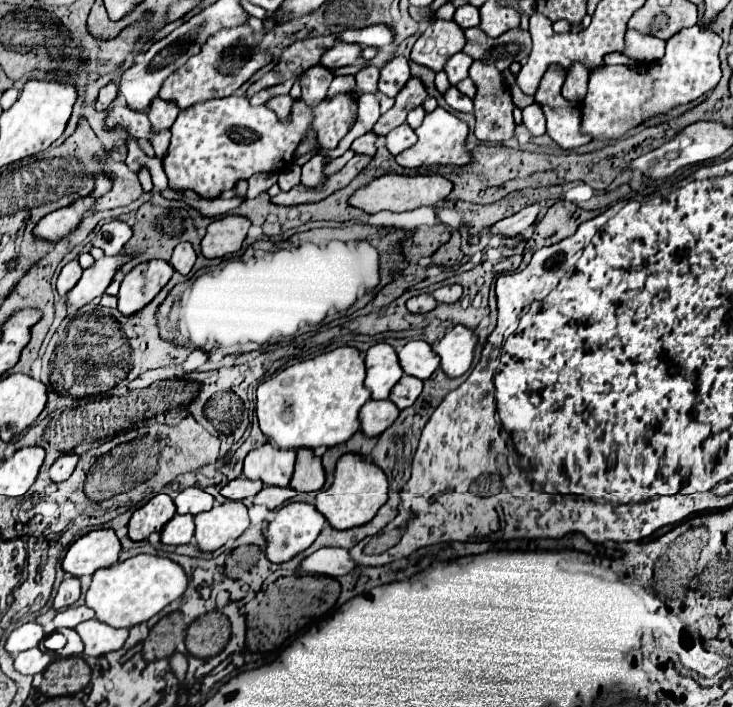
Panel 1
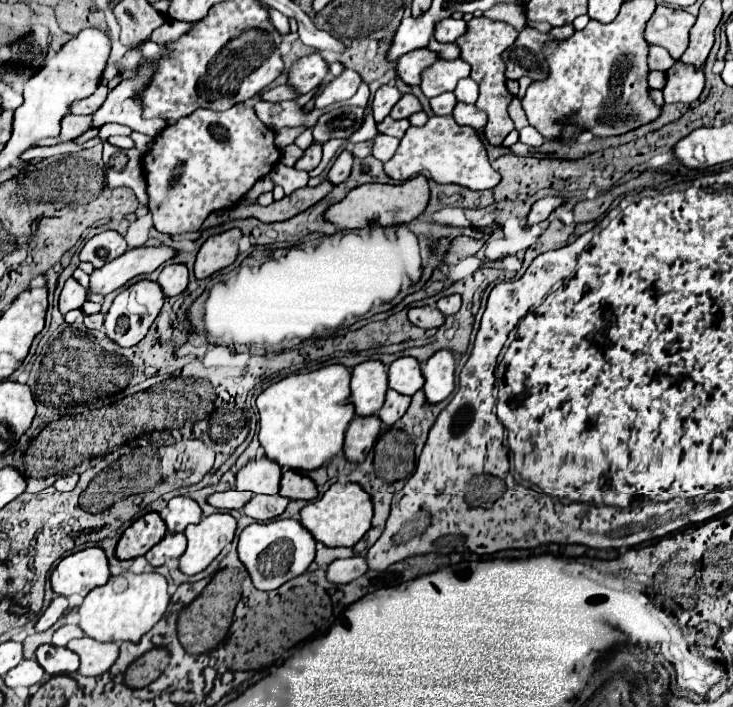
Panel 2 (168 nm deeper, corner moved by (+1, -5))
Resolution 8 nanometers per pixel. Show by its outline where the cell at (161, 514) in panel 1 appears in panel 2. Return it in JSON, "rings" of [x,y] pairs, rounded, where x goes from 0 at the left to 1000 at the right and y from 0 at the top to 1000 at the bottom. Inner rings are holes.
{"rings":[[[203,724],[192,733],[187,733],[165,758],[160,767],[157,789],[160,792],[179,792],[187,786],[195,786],[206,772],[217,769],[217,764],[225,758],[228,744],[220,736],[214,724]]]}

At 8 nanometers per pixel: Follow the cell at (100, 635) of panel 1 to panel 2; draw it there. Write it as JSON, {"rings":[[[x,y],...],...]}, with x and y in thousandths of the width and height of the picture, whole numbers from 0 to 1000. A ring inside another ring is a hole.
{"rings":[[[108,902],[108,905],[97,905],[94,919],[108,925],[111,931],[111,942],[108,942],[108,953],[111,956],[138,956],[141,950],[146,950],[154,936],[162,928],[162,914],[149,908],[149,911],[138,911],[127,902]]]}

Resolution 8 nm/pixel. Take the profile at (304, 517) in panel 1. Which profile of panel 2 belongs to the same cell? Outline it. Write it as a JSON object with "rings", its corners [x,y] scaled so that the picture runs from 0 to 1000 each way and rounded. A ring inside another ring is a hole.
{"rings":[[[370,736],[362,741],[342,741],[326,755],[323,786],[332,795],[345,829],[351,835],[367,837],[378,835],[389,823],[411,815],[430,789],[430,764],[405,736]]]}

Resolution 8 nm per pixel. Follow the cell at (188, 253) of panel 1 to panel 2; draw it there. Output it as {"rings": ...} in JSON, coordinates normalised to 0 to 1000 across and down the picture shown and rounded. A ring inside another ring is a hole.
{"rings":[[[231,373],[220,382],[217,393],[214,393],[214,402],[220,405],[222,410],[222,419],[225,421],[233,421],[233,419],[244,419],[252,407],[255,407],[255,376],[252,373]]]}

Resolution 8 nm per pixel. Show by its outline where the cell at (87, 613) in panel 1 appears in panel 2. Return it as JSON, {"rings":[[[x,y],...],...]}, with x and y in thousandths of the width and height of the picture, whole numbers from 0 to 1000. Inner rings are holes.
{"rings":[[[91,883],[91,885],[83,885],[75,897],[72,897],[72,914],[89,914],[94,905],[100,902],[111,902],[113,900],[113,891],[102,883]]]}

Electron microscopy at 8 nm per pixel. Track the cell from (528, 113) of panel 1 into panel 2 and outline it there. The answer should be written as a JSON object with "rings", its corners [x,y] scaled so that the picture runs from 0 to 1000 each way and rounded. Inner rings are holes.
{"rings":[[[719,178],[708,187],[708,201],[719,204],[722,209],[735,209],[744,201],[744,195],[738,195],[738,190],[727,178]]]}

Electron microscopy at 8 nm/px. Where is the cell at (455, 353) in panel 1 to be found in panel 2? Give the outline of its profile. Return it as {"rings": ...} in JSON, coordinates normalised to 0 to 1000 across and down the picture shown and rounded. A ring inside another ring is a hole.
{"rings":[[[613,495],[593,498],[583,512],[574,515],[580,532],[577,554],[583,571],[607,566],[621,549],[621,504]]]}

